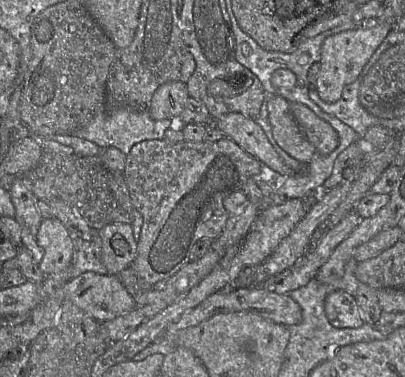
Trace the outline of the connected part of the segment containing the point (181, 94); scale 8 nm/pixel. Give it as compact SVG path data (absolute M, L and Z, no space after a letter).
M181 81L166 82L154 92L149 106L149 114L155 120L177 120L188 98L186 83Z

